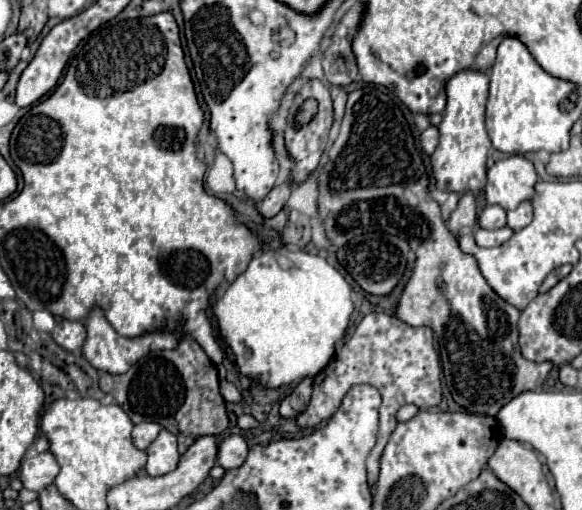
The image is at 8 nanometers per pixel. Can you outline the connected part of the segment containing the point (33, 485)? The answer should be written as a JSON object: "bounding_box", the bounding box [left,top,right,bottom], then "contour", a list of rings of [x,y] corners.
{"bounding_box":[19,451,59,493],"contour":[[[45,451],[45,453],[37,453],[35,457],[25,457],[21,461],[19,479],[25,489],[39,493],[47,485],[53,483],[57,473],[59,473],[59,465],[57,465],[55,457],[49,451]]]}

